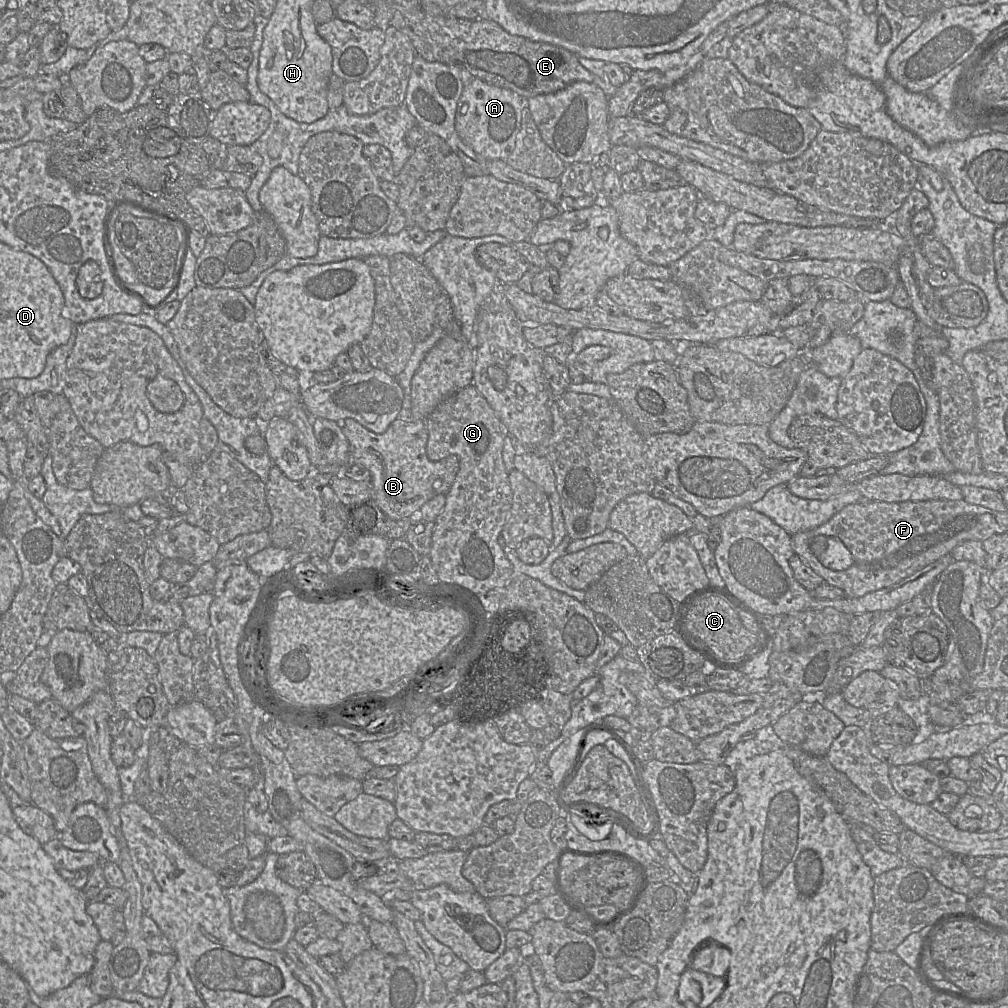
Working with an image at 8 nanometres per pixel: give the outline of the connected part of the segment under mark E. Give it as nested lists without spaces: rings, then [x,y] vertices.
[[[418,1],[401,2],[395,9],[390,26],[406,35],[415,55],[429,62],[440,62],[466,69],[473,77],[509,89],[524,99],[555,93],[574,82],[599,83],[596,76],[581,65],[569,50],[545,42],[535,42],[511,35],[487,18],[466,20],[447,14],[426,13]]]

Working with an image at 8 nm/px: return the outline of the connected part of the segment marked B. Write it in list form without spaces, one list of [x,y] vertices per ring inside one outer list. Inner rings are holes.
[[[352,418],[337,423],[349,442],[351,463],[370,471],[372,499],[393,520],[408,518],[433,497],[447,494],[455,481],[460,467],[457,456],[450,455],[439,461],[431,461],[426,455],[426,421],[397,418],[382,434],[368,430]]]

